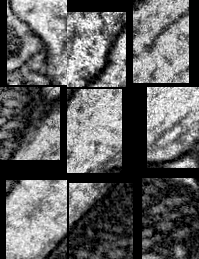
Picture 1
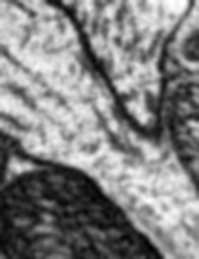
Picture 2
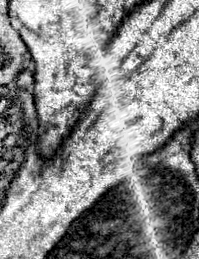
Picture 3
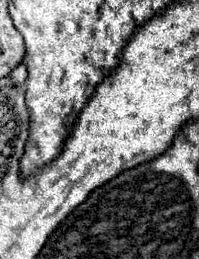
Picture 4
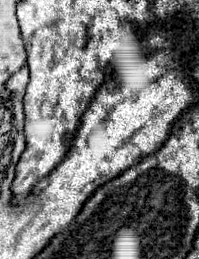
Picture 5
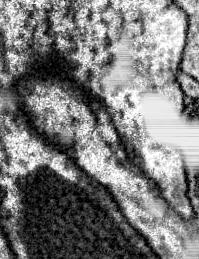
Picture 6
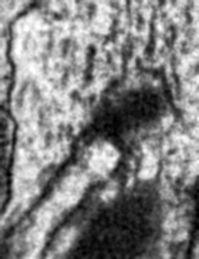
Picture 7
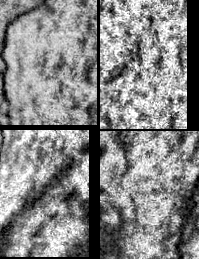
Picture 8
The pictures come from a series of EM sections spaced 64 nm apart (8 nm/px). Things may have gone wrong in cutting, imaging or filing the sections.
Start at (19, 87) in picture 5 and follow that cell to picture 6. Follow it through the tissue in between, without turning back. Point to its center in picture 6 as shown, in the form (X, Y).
(190, 88)

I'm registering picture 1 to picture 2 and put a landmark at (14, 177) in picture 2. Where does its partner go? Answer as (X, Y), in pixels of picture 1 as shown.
(189, 183)

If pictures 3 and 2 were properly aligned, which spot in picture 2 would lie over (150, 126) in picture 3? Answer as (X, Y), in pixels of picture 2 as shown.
(46, 133)

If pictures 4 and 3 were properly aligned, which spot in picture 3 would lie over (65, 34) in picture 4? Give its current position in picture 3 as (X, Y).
(65, 42)

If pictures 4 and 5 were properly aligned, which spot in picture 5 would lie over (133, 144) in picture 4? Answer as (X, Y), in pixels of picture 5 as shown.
(136, 144)

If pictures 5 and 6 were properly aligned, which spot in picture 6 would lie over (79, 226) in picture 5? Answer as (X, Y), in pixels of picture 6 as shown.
(121, 224)

